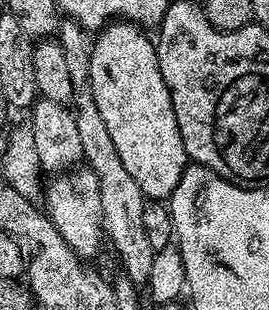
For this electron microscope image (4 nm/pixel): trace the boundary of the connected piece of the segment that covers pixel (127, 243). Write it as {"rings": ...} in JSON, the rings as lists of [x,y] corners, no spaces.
{"rings":[[[60,21],[57,40],[65,52],[66,67],[69,68],[69,80],[73,80],[75,96],[73,113],[77,120],[77,133],[81,139],[83,162],[91,167],[91,171],[99,177],[99,195],[103,208],[103,229],[107,240],[111,240],[110,249],[116,258],[122,273],[136,286],[146,287],[152,271],[156,250],[149,244],[149,235],[145,233],[145,223],[141,220],[145,201],[141,188],[129,176],[125,164],[121,164],[121,156],[109,137],[109,128],[105,124],[101,112],[97,112],[97,100],[93,100],[91,83],[89,82],[89,60],[91,59],[92,35],[77,22]]]}

